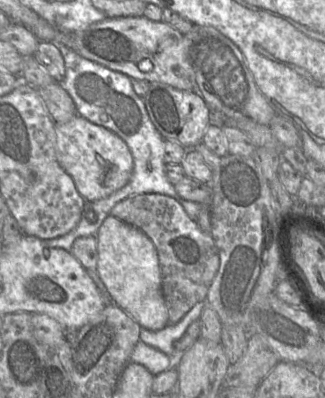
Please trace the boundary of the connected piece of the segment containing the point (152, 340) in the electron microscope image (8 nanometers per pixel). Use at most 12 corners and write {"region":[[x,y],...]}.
{"region":[[206,299],[178,323],[161,330],[141,328],[140,341],[171,356],[174,343],[199,319]]}

